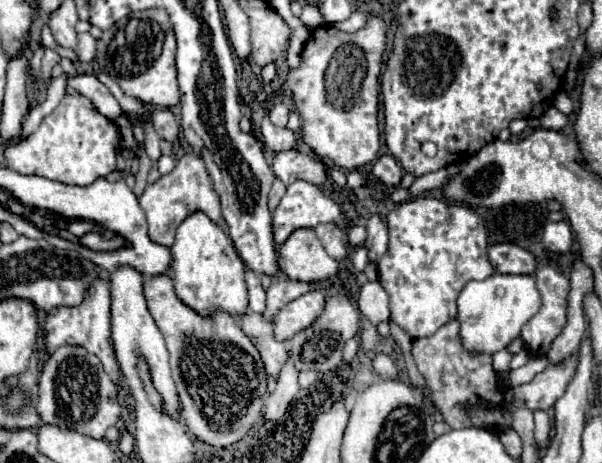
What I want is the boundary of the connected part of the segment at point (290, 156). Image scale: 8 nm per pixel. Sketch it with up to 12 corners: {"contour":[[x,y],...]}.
{"contour":[[298,150],[278,152],[272,172],[284,186],[324,184],[322,162]]}

